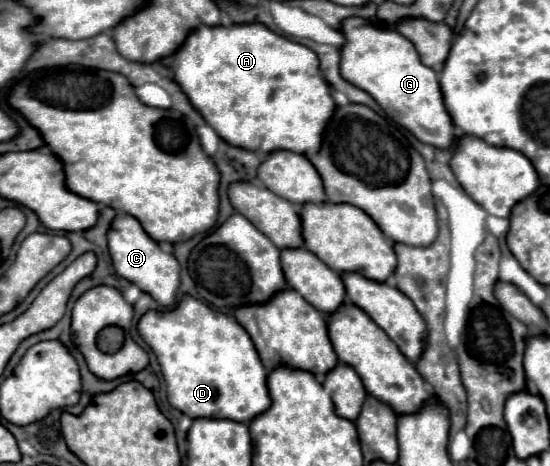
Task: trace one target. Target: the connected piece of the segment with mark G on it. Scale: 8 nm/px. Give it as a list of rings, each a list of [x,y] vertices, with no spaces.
[[[348,17],[340,25],[346,43],[340,49],[340,75],[370,93],[390,119],[406,127],[422,143],[450,147],[454,143],[454,125],[442,103],[438,75],[418,61],[414,45],[396,29],[374,25],[362,17]]]

